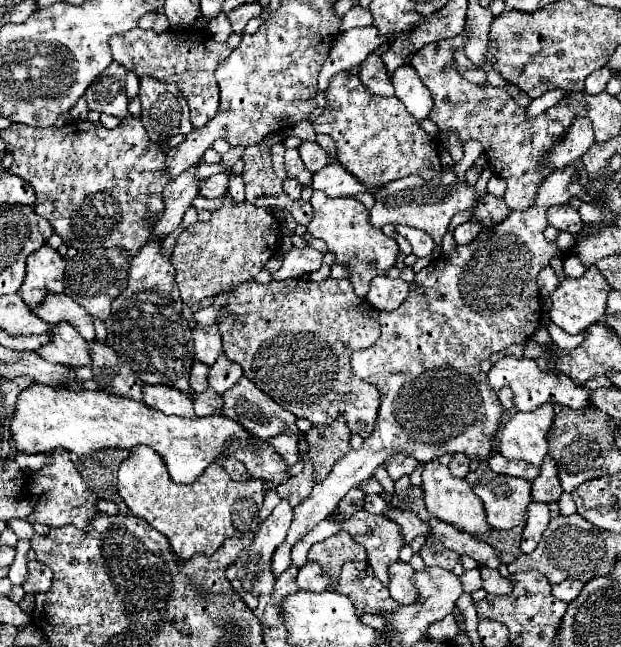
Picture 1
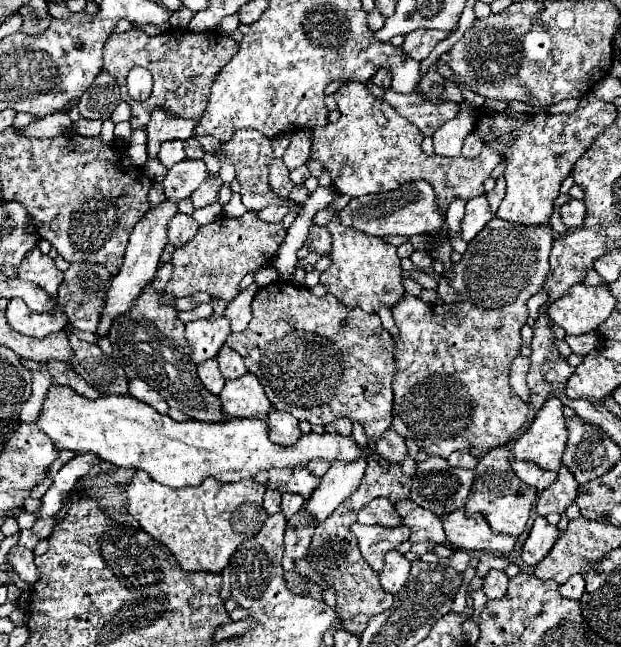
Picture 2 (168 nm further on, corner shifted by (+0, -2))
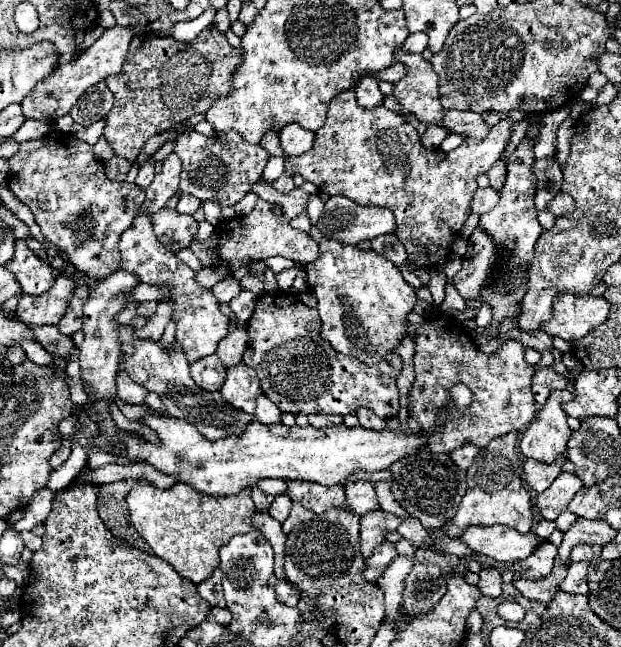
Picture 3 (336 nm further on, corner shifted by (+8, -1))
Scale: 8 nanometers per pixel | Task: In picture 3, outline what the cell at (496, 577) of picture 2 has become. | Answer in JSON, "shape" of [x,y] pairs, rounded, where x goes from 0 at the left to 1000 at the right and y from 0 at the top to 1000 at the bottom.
{"shape":[[[778,876],[775,879],[775,886],[771,886],[771,910],[775,910],[775,917],[781,920],[781,923],[804,923],[807,920],[807,904],[810,904],[810,898],[807,898],[807,886],[797,879],[797,876]]]}

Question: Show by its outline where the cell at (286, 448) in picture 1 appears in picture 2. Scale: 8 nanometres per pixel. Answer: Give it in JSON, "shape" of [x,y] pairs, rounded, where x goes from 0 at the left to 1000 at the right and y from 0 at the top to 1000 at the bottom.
{"shape":[[[436,634],[433,637],[433,674],[436,683],[449,686],[449,689],[462,689],[462,686],[475,686],[475,680],[481,680],[485,665],[481,665],[481,652],[462,640],[462,637],[449,637],[449,634]]]}

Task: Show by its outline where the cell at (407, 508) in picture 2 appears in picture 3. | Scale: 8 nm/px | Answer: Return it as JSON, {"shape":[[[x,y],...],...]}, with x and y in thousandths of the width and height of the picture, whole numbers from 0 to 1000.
{"shape":[[[610,743],[610,747],[604,747],[601,753],[604,753],[604,759],[607,759],[607,771],[610,771],[610,781],[614,781],[617,790],[633,793],[633,796],[639,796],[639,799],[646,799],[646,802],[655,802],[655,799],[659,799],[659,796],[652,793],[652,787],[633,771],[630,743]]]}

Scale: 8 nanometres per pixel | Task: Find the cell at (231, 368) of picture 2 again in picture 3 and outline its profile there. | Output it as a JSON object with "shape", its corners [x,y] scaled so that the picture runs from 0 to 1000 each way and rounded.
{"shape":[[[378,505],[349,536],[349,549],[362,567],[375,567],[388,558],[391,543],[398,539],[398,505]]]}

